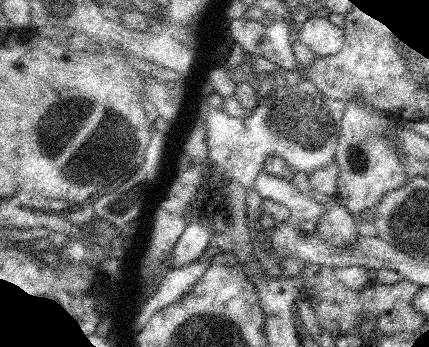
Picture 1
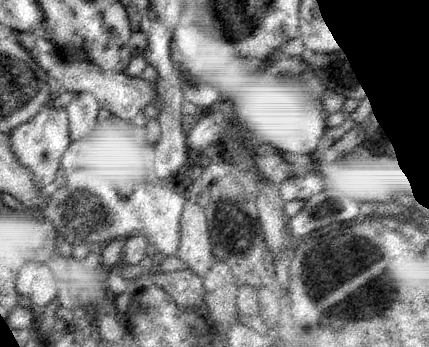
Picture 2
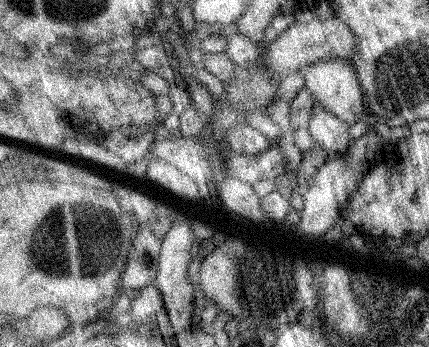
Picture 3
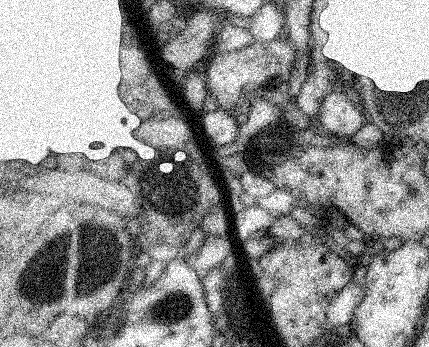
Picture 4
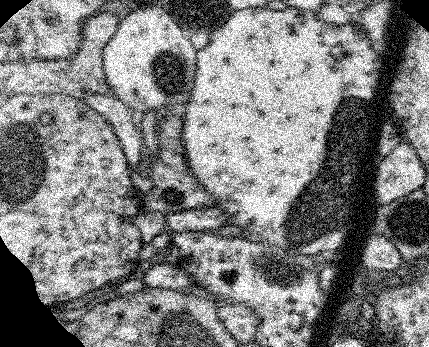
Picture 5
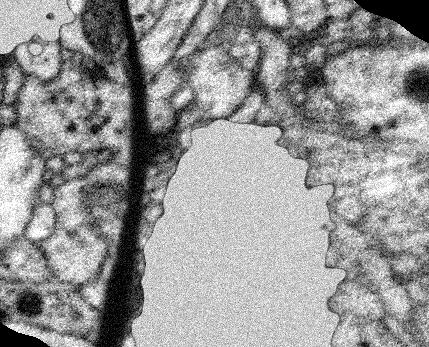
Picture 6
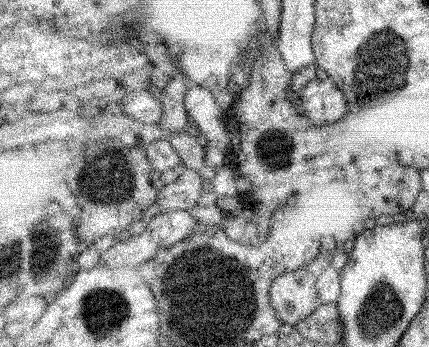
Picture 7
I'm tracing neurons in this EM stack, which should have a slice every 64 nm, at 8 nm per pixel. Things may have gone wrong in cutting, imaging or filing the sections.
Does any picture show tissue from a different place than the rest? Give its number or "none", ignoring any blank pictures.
5

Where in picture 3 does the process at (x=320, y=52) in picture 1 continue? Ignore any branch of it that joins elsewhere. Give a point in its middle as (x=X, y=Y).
(x=224, y=4)

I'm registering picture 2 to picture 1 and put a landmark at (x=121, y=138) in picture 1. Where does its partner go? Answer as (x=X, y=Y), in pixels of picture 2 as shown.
(x=316, y=271)

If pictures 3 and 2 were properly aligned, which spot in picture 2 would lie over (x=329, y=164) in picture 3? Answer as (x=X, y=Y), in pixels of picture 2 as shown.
(x=104, y=108)

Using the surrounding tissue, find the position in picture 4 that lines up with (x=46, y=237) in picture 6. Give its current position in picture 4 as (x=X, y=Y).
(x=324, y=319)

